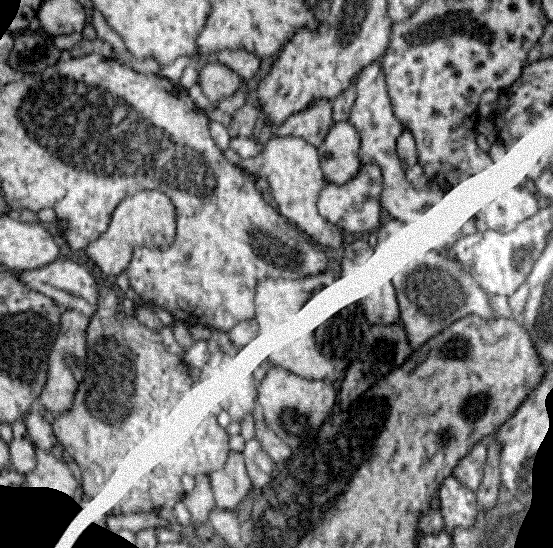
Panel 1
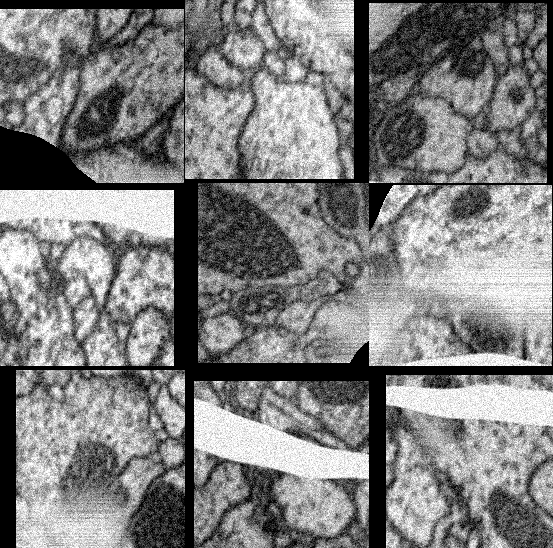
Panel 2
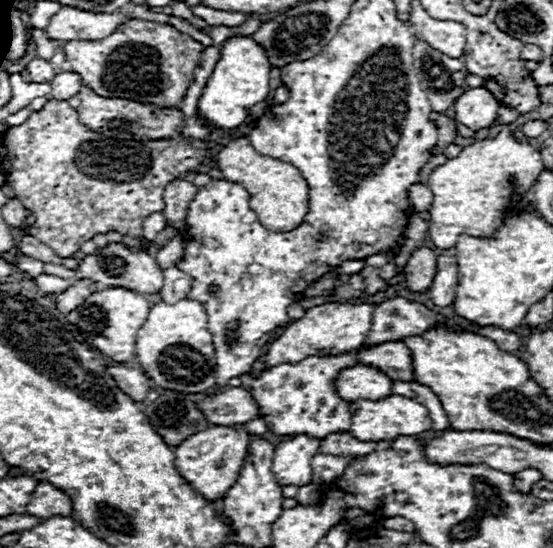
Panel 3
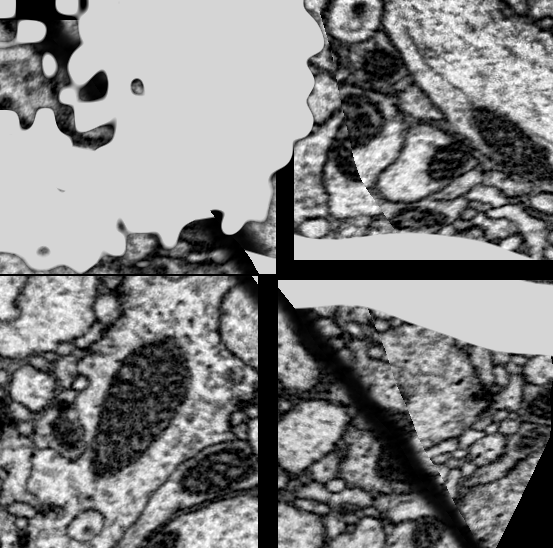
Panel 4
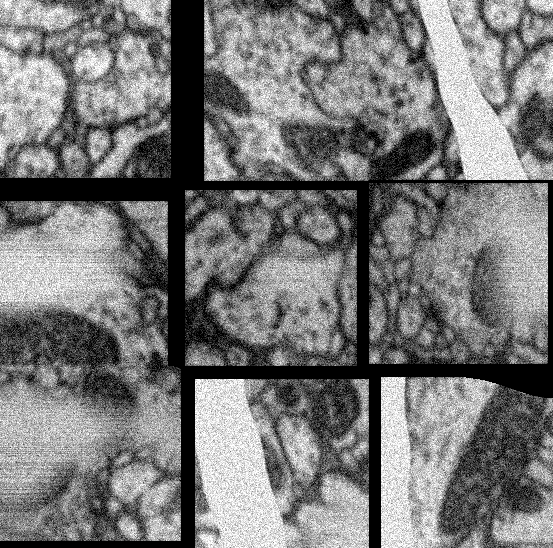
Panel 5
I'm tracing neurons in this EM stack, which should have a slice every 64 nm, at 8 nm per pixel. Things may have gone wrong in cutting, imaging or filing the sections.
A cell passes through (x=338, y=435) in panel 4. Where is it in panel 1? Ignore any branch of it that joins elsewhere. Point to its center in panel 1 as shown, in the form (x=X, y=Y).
(x=22, y=246)

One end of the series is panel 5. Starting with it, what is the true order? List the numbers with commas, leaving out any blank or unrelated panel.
5, 1, 2, 3, 4

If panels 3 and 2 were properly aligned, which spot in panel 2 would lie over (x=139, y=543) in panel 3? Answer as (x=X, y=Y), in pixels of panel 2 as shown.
(x=432, y=224)

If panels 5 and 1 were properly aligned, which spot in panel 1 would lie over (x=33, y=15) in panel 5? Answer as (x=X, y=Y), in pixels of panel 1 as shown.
(x=122, y=76)

